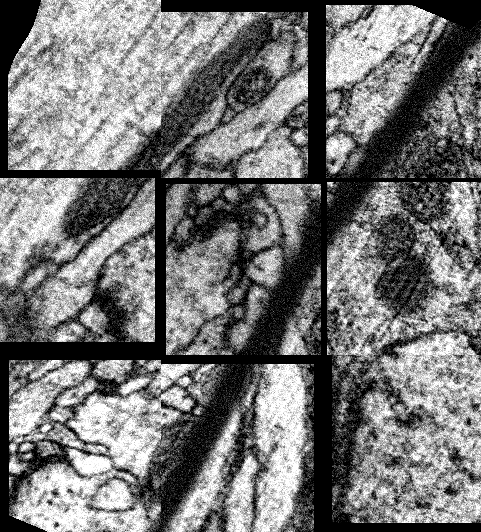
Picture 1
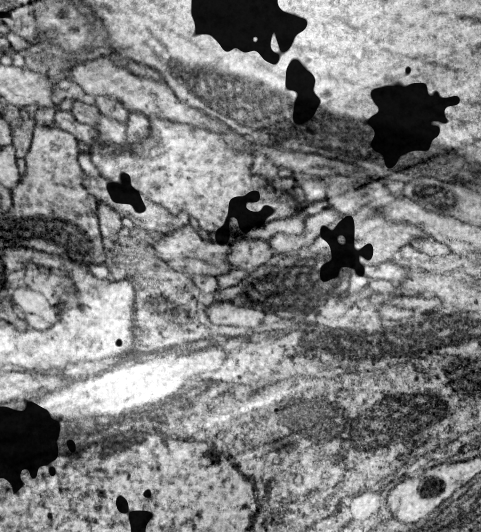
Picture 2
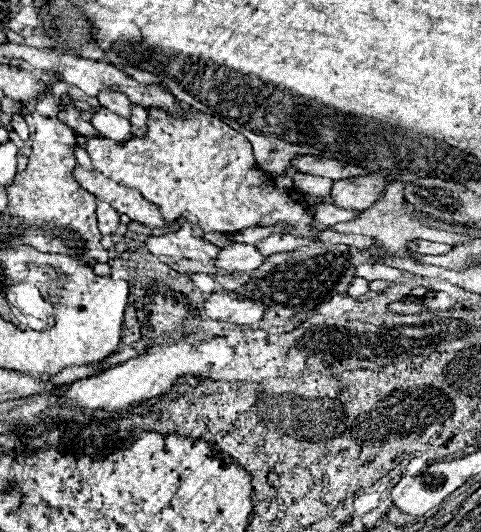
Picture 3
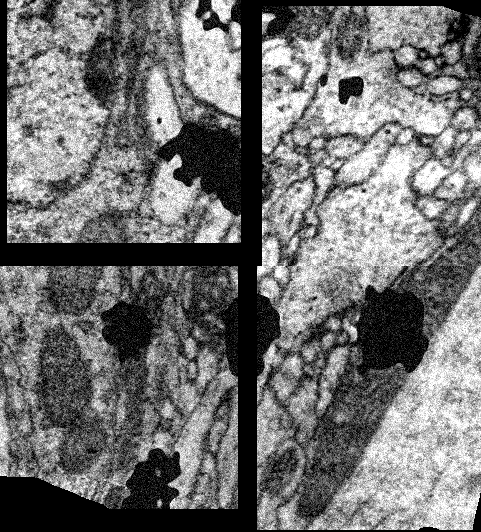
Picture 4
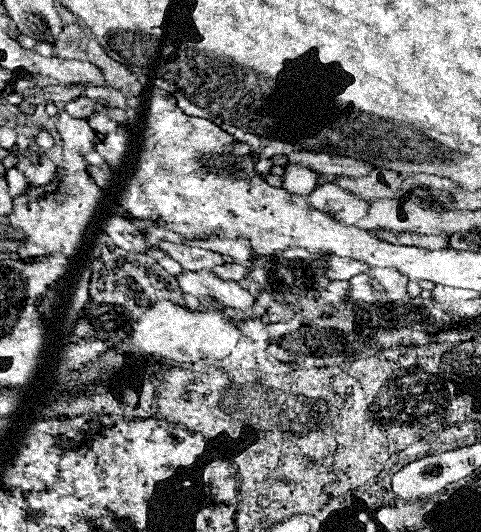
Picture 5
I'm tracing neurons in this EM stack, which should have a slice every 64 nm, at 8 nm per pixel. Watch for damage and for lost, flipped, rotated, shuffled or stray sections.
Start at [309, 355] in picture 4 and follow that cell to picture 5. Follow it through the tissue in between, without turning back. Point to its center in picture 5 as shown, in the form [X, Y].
[299, 182]

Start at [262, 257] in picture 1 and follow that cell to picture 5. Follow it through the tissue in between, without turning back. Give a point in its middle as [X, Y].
[192, 260]

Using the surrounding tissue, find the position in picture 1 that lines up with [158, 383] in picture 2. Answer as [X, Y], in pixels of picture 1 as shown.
[282, 378]

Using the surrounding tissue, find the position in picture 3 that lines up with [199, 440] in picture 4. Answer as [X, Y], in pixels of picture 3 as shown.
[442, 263]

